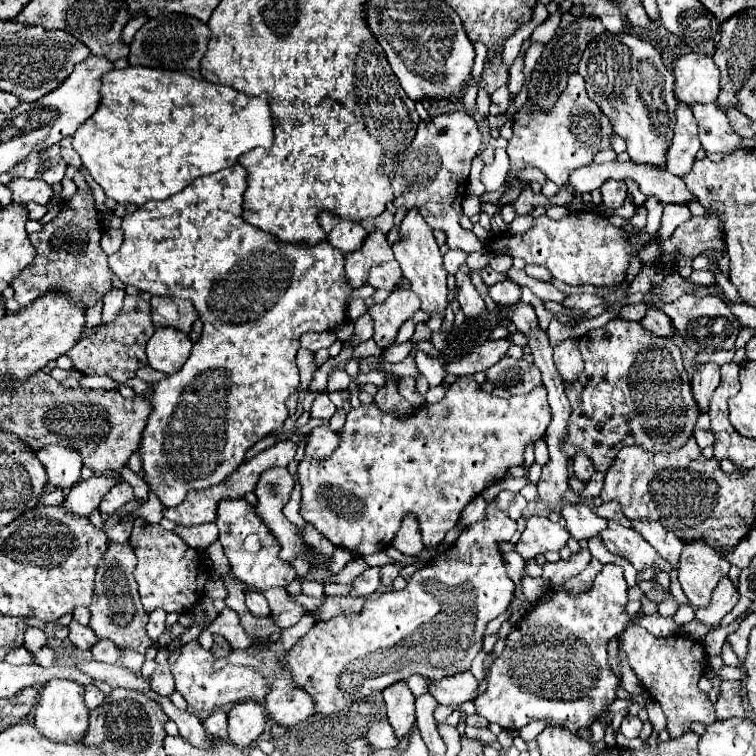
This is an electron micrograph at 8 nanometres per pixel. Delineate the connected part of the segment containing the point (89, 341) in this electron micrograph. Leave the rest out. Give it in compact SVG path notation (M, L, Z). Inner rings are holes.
M126 296L124 306L114 322L96 326L90 336L84 336L74 348L70 348L68 358L74 362L74 370L86 376L94 376L94 374L108 376L118 384L124 384L130 378L134 378L136 370L148 364L146 342L156 330L150 316L152 316L152 308L148 300L144 300L142 296Z

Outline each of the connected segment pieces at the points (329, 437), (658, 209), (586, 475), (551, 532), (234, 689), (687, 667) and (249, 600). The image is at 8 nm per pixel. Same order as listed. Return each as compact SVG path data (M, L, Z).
M318 426L310 432L310 440L306 444L306 458L326 458L338 446L338 438L342 440L340 432L332 430L330 426Z
M648 196L646 198L646 202L644 202L644 206L646 206L646 210L648 210L648 222L646 222L646 226L642 228L642 232L656 232L658 228L660 228L660 218L662 218L662 202L660 202L660 198L656 198L656 196Z
M578 452L578 456L574 456L572 460L572 468L574 468L574 474L580 478L580 480L590 480L590 476L594 474L594 466L590 464L590 458L588 456L582 456L582 452Z
M530 516L526 522L528 526L522 532L520 542L514 544L514 550L522 554L522 558L536 558L538 554L549 551L558 552L570 538L566 528L544 516Z
M198 642L182 646L182 656L178 658L172 670L174 670L176 690L184 696L188 706L198 712L214 712L216 708L222 708L226 704L238 704L246 700L262 702L270 692L270 680L266 680L266 676L262 676L254 668L240 668L228 664L220 670L214 670L214 652L202 650Z
M630 626L620 635L619 647L626 650L628 662L640 682L646 686L646 692L660 702L666 714L666 730L670 738L678 738L688 732L692 722L712 724L716 720L712 702L698 688L698 680L706 670L706 652L700 642L690 640L688 636L656 638L644 628Z
M246 590L246 606L254 616L268 616L270 614L270 606L268 606L266 598L256 590Z

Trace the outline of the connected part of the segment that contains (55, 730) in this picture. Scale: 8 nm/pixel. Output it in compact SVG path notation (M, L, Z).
M50 680L40 692L40 698L36 702L34 726L48 740L66 742L66 744L80 742L88 728L88 708L84 704L84 686L72 680Z

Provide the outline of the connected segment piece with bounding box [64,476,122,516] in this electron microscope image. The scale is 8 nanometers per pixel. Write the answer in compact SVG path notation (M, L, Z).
M92 476L88 480L80 480L80 484L76 484L66 500L64 506L68 512L74 512L78 516L90 516L90 512L94 508L98 508L100 498L114 488L114 484L120 484L122 476Z

